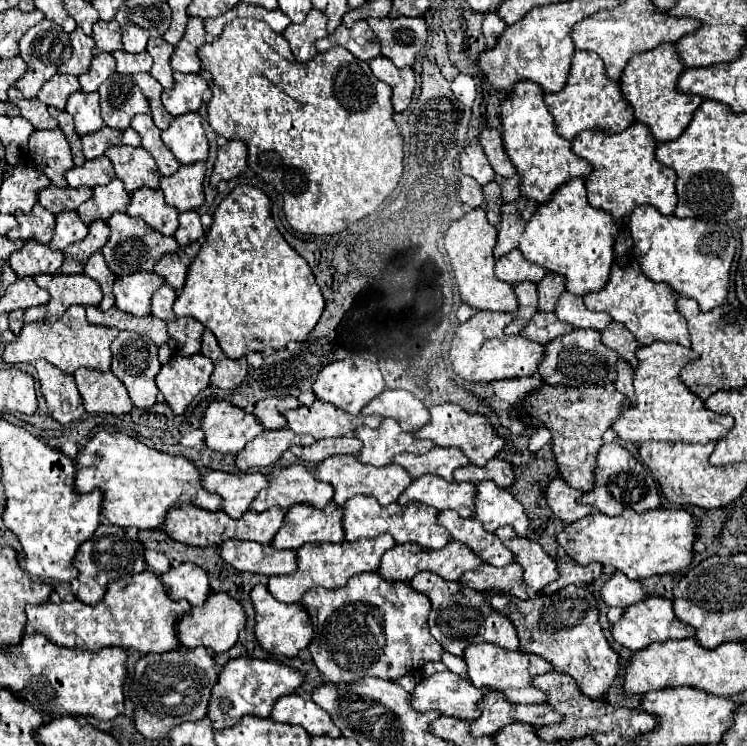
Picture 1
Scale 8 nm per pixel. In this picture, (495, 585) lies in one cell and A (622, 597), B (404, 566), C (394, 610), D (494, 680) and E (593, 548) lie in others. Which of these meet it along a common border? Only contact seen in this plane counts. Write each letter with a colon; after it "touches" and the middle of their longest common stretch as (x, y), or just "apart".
A: apart
B: touches (469, 570)
C: apart
D: apart
E: apart

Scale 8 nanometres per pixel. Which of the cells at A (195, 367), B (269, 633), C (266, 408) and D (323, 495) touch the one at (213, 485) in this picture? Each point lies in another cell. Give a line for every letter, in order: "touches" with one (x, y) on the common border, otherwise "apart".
A: apart
B: apart
C: apart
D: touches (257, 495)

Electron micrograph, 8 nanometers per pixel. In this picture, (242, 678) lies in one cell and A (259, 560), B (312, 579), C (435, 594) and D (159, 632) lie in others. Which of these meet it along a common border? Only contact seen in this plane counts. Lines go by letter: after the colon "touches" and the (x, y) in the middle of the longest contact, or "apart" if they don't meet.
A: apart
B: apart
C: apart
D: apart

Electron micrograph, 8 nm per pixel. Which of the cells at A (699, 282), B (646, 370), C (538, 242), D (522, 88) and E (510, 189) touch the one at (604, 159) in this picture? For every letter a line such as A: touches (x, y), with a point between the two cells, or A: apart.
A: touches (648, 205)
B: apart
C: touches (597, 207)
D: touches (583, 158)
E: apart

